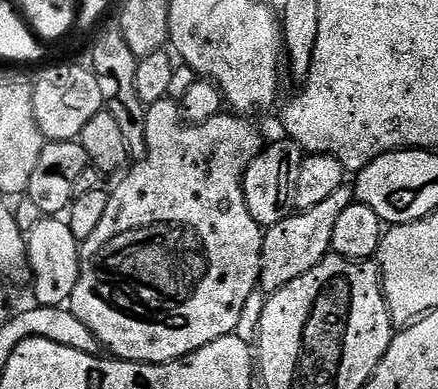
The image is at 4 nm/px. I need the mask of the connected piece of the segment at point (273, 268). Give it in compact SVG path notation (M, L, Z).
M346 184L335 188L323 204L315 204L315 208L297 210L289 214L279 224L268 227L264 231L265 239L261 249L261 281L260 289L272 292L291 284L291 280L299 280L303 272L311 272L315 264L325 259L331 250L331 236L335 233L335 223L343 213L343 208L352 206L353 197L352 185Z

